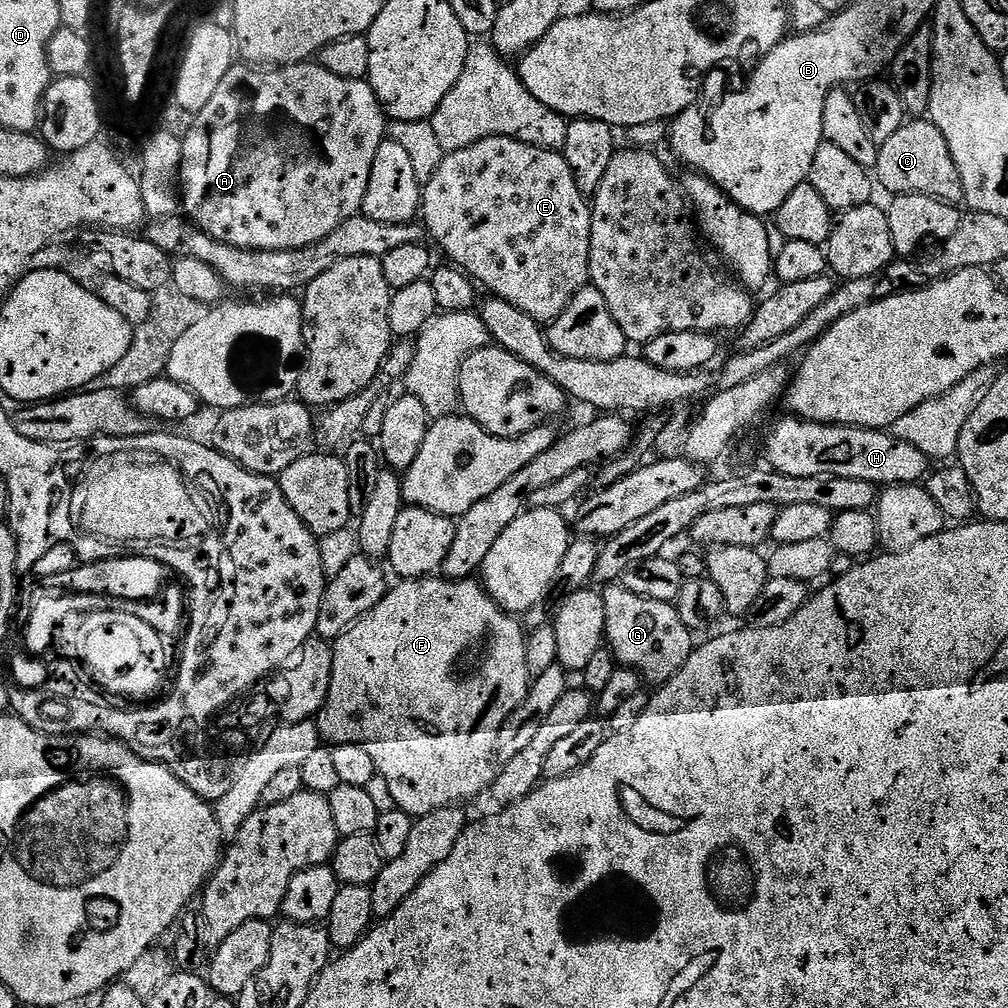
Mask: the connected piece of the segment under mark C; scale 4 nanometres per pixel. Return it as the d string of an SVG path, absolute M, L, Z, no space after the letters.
M912 118L903 124L894 134L894 138L886 138L884 144L879 145L880 153L874 169L875 179L891 194L907 194L917 192L923 196L935 196L937 200L960 202L964 200L964 187L958 166L950 154L950 146L946 146L946 138L942 138L942 130L934 126L927 118Z

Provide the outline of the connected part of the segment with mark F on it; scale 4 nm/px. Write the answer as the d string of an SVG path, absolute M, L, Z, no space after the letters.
M433 574L418 580L401 579L399 583L397 588L396 585L389 587L388 593L382 598L382 602L378 602L378 606L374 606L374 610L367 612L357 624L347 628L335 640L330 690L323 708L318 713L318 727L321 737L329 745L375 746L378 749L379 775L389 780L396 807L413 818L419 818L434 810L451 808L464 802L460 800L472 800L491 789L498 771L500 731L510 716L522 706L534 677L528 668L528 638L523 623L490 595L479 579L449 580Z

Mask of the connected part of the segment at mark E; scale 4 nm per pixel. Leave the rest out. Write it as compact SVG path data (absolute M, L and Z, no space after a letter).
M491 136L485 140L474 142L457 152L449 152L444 157L442 166L434 170L428 183L422 188L422 222L427 233L436 239L436 244L449 256L451 263L467 274L477 285L490 288L495 297L518 306L523 312L541 322L557 320L566 306L589 283L588 267L590 266L590 234L592 233L592 206L589 197L580 189L574 170L566 162L566 158L550 148L539 148L521 140L513 140L510 136Z

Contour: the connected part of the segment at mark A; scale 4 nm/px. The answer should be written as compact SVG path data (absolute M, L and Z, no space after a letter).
M236 62L230 70L226 70L226 78L222 78L218 90L214 90L214 98L210 98L210 102L206 102L206 106L202 106L202 110L191 117L192 125L189 126L188 133L183 133L184 149L178 177L178 184L182 189L183 211L188 211L187 219L207 236L235 248L249 248L252 252L281 252L322 242L322 238L326 238L330 230L363 209L370 170L374 166L374 154L378 154L378 146L386 138L386 113L380 107L380 99L374 94L367 79L344 78L323 68L319 62L299 62L283 66L247 63Z

